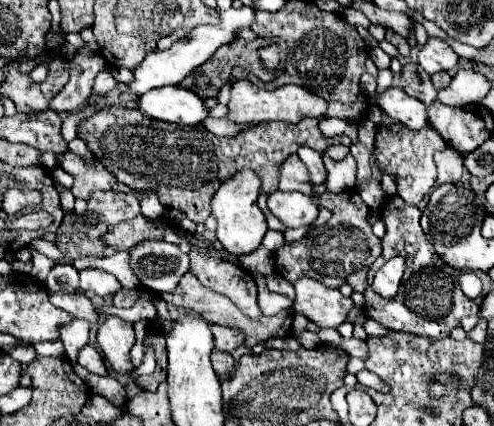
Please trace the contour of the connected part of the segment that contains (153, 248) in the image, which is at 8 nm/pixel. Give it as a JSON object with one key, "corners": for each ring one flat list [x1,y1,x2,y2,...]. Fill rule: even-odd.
{"corners":[[145,240,127,252,131,270,139,282,159,294,173,292,181,276,189,270,189,256,177,244,165,240]]}

